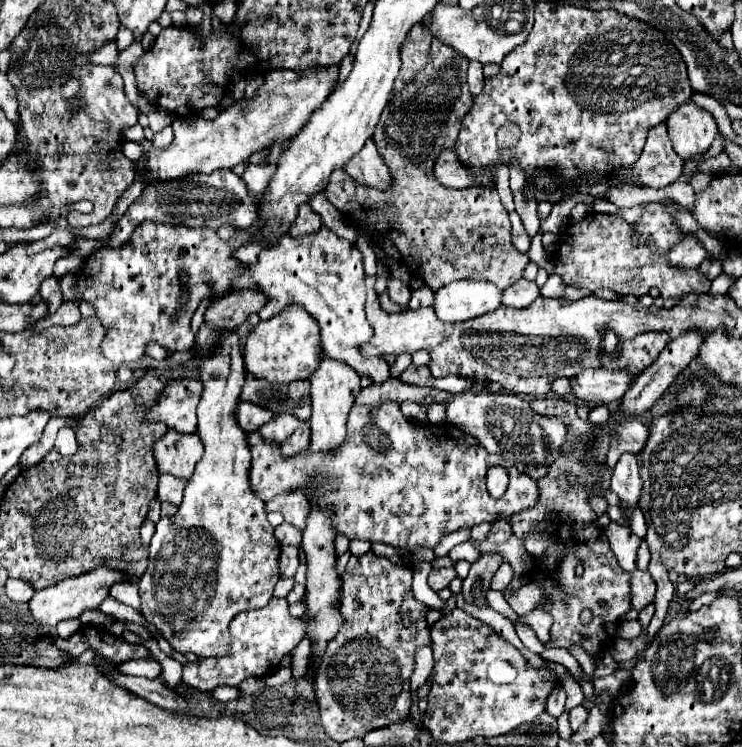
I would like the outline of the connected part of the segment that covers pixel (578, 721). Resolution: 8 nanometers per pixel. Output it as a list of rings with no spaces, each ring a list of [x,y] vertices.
[[[575,707],[575,709],[571,709],[571,713],[569,713],[569,721],[571,721],[571,727],[573,727],[573,731],[577,731],[585,721],[587,721],[587,715],[589,715],[589,711],[585,709],[585,707]]]

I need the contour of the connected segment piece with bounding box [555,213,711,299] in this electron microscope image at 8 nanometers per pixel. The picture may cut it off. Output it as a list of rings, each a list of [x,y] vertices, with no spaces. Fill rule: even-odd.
[[[593,213],[583,217],[581,221],[569,225],[569,241],[563,241],[555,259],[555,275],[561,277],[563,285],[575,289],[587,289],[593,293],[595,289],[607,287],[621,295],[643,296],[650,286],[661,291],[661,297],[685,297],[687,293],[705,293],[711,287],[711,279],[707,279],[697,269],[681,269],[669,265],[667,253],[655,253],[651,245],[633,245],[633,227],[619,217],[617,213]]]

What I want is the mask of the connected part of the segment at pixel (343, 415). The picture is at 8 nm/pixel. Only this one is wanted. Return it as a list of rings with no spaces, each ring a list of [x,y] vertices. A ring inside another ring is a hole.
[[[325,357],[321,361],[319,369],[311,375],[309,381],[311,381],[313,415],[309,419],[311,441],[309,441],[307,451],[309,453],[333,453],[345,441],[345,433],[347,433],[345,423],[347,423],[347,417],[349,417],[349,409],[353,407],[355,397],[361,391],[359,375],[349,365],[343,365],[341,361],[335,361],[335,359]]]

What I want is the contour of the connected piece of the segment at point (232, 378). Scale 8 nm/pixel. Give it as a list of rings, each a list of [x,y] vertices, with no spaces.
[[[229,329],[223,331],[219,335],[219,339],[215,341],[213,351],[199,363],[199,381],[203,383],[203,393],[201,393],[201,401],[197,407],[197,417],[199,417],[199,437],[205,445],[205,453],[199,461],[199,465],[195,467],[195,473],[191,475],[191,481],[187,483],[185,495],[183,495],[183,503],[179,505],[177,515],[173,517],[161,517],[157,521],[157,531],[151,539],[151,553],[149,553],[149,567],[145,571],[145,575],[139,579],[139,595],[141,595],[141,617],[151,623],[157,633],[169,641],[169,645],[173,647],[173,651],[177,653],[195,653],[197,657],[221,657],[231,649],[229,643],[229,623],[231,619],[241,613],[241,611],[249,611],[249,609],[261,609],[263,605],[269,603],[269,599],[273,597],[273,587],[279,581],[279,543],[273,535],[273,525],[267,521],[267,511],[265,511],[265,501],[261,501],[259,497],[255,497],[251,485],[249,485],[249,469],[251,469],[251,449],[247,445],[247,433],[239,427],[237,417],[235,417],[235,409],[245,385],[245,365],[243,365],[243,355],[241,355],[241,343],[239,343],[239,335],[237,329]]]

